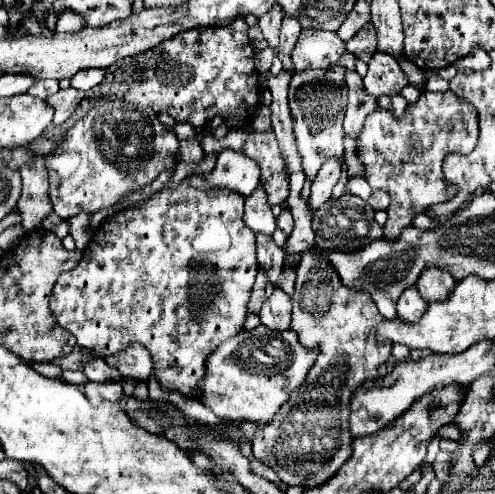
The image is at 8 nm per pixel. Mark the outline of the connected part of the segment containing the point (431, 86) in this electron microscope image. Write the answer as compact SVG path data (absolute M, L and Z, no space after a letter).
M435 73L429 78L426 89L429 91L444 92L449 89L449 82L443 79L438 73Z

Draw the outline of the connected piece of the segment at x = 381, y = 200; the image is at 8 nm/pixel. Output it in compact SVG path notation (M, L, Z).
M374 189L372 195L370 195L370 199L368 199L368 203L370 203L370 207L372 207L374 211L378 211L378 209L388 209L388 205L390 205L390 195L388 195L388 191L384 191L384 189Z

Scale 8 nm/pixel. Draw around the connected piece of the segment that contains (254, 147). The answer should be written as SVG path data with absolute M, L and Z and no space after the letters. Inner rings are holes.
M272 129L266 131L250 131L250 137L246 139L242 153L250 159L254 159L260 165L260 185L264 185L268 193L270 205L280 205L288 199L290 183L286 181L286 161L280 153L276 135Z

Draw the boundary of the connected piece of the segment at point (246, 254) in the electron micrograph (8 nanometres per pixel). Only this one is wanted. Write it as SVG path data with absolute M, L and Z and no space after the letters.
M182 179L176 187L168 189L164 187L162 191L156 191L156 195L152 195L150 199L142 201L140 205L132 207L132 209L124 209L118 211L114 215L110 215L108 219L104 219L98 229L94 231L92 241L88 243L88 247L84 249L84 257L82 261L76 265L76 269L62 273L58 283L54 285L52 297L50 297L50 309L56 315L56 319L60 319L60 327L66 329L68 333L72 333L76 337L76 343L88 351L94 351L98 357L108 357L112 353L116 353L118 349L124 349L126 343L140 343L148 349L148 353L152 355L154 361L154 373L158 375L160 383L164 389L170 391L180 391L190 399L194 397L196 385L200 381L200 377L204 375L204 361L208 357L208 353L212 353L212 349L216 349L220 343L224 343L228 337L234 337L236 333L240 333L244 329L244 321L248 317L248 301L250 301L250 291L258 273L258 261L256 261L256 237L254 231L246 227L244 219L244 195L234 193L230 189L196 189L190 185L188 179Z

